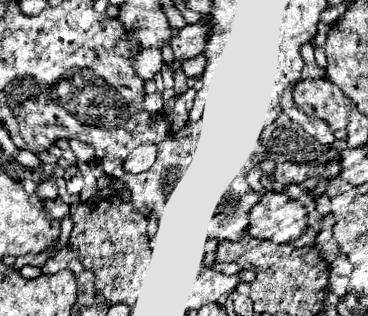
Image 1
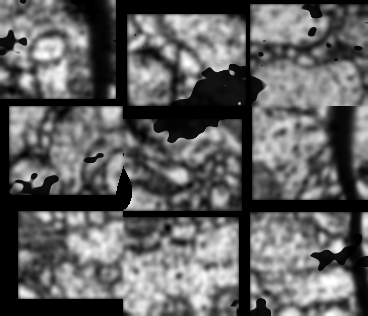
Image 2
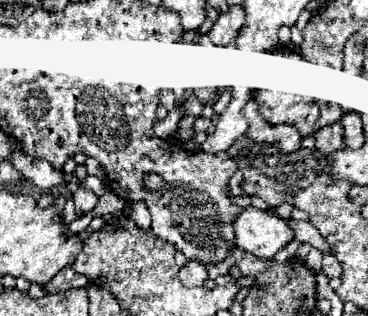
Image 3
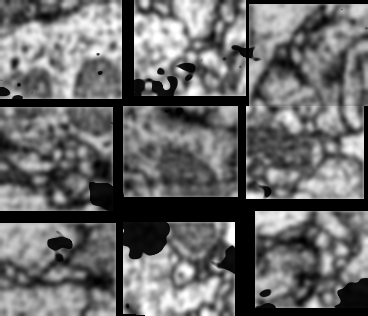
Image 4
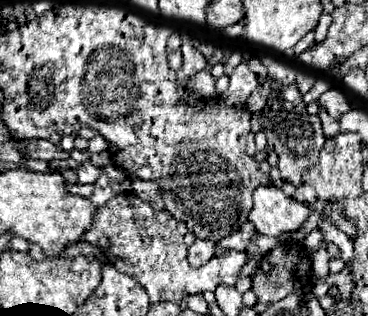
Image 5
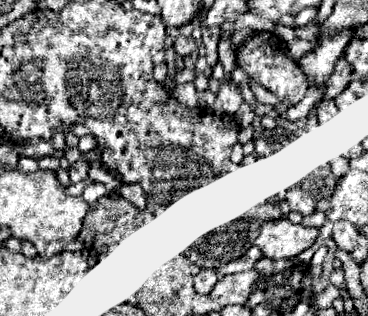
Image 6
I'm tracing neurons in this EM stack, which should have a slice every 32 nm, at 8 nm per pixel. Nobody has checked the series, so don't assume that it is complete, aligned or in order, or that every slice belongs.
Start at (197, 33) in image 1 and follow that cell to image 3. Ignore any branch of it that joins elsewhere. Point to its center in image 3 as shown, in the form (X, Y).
(228, 25)

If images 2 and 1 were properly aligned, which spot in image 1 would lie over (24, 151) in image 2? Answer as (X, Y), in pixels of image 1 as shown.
(304, 68)

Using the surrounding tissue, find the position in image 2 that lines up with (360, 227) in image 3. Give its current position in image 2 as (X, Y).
(228, 21)

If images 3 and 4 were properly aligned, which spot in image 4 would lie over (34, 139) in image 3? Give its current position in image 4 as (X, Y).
(23, 134)

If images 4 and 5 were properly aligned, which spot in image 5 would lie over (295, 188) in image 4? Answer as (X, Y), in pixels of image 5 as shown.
(299, 181)

